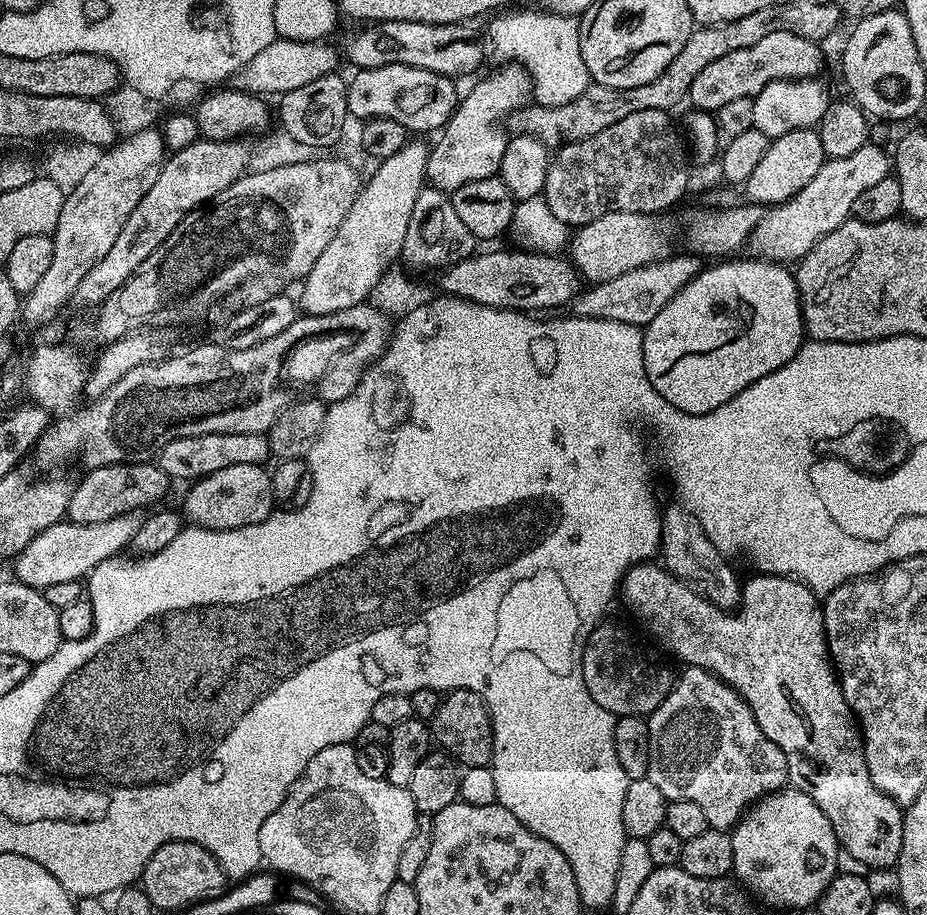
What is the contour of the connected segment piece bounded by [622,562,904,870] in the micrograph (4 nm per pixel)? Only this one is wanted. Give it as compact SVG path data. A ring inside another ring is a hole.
M645 562L632 565L632 569L624 575L622 600L623 596L625 602L628 603L629 610L648 627L649 634L656 636L657 642L666 651L673 652L681 660L681 665L690 668L705 668L707 672L713 672L720 680L725 680L744 699L750 706L758 726L762 726L762 734L766 734L766 738L770 738L770 742L774 742L774 746L778 746L778 750L782 750L782 754L786 758L786 766L788 767L788 784L793 788L797 788L802 794L814 798L818 810L822 810L822 814L826 814L826 818L834 830L837 845L840 848L850 850L853 858L866 862L869 870L874 868L895 868L902 850L904 808L895 804L886 794L882 794L882 790L878 790L878 786L874 786L874 782L870 778L870 770L866 766L866 758L864 757L864 738L860 734L859 723L852 714L851 706L846 702L843 690L840 689L839 679L828 654L828 642L824 639L824 610L816 593L807 588L805 584L800 584L797 580L791 580L788 576L752 574L749 580L745 579L743 581L738 607L735 610L729 610L711 604L692 585L673 576L671 572L665 570L659 563Z

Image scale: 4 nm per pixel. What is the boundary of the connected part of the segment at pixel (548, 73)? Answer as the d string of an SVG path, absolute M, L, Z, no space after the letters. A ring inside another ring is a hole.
M545 10L516 11L501 11L487 21L488 36L496 43L497 54L527 70L528 77L532 79L532 95L537 101L565 104L573 96L582 94L582 90L589 86L590 77L586 62L582 62L579 19Z

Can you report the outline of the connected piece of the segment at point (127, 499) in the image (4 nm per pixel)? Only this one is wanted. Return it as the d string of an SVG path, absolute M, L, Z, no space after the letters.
M154 462L147 464L111 464L101 468L89 468L83 473L85 476L75 481L70 506L68 507L67 519L73 524L94 524L106 522L110 518L118 518L127 512L140 512L151 509L168 492L170 481L166 474Z

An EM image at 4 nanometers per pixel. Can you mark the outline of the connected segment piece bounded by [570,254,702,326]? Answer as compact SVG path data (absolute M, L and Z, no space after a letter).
M695 254L672 255L665 255L653 264L626 270L626 274L618 274L618 278L585 287L572 301L571 315L646 326L657 316L658 310L662 310L662 306L666 306L666 302L670 302L678 290L682 290L682 286L686 286L702 271L701 257Z

